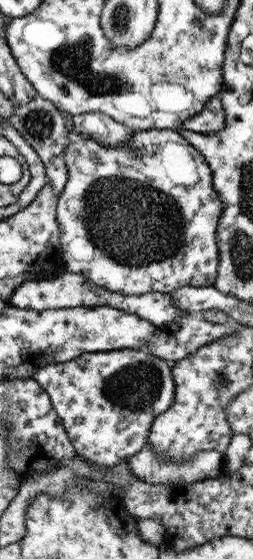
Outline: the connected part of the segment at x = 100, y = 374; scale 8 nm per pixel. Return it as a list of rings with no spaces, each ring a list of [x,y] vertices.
[[[111,350],[111,351],[98,351],[93,353],[81,354],[78,358],[69,362],[59,362],[47,366],[36,368],[34,379],[45,389],[45,392],[51,397],[53,409],[59,415],[61,423],[65,428],[65,432],[69,440],[74,446],[74,451],[77,455],[85,457],[89,463],[97,465],[97,467],[112,467],[121,461],[129,459],[134,454],[137,454],[141,449],[147,445],[147,438],[149,438],[149,430],[151,424],[157,414],[163,414],[165,410],[169,410],[169,406],[173,406],[173,398],[175,398],[175,381],[173,380],[172,368],[167,365],[163,359],[156,358],[148,353],[143,353],[140,350]]]

